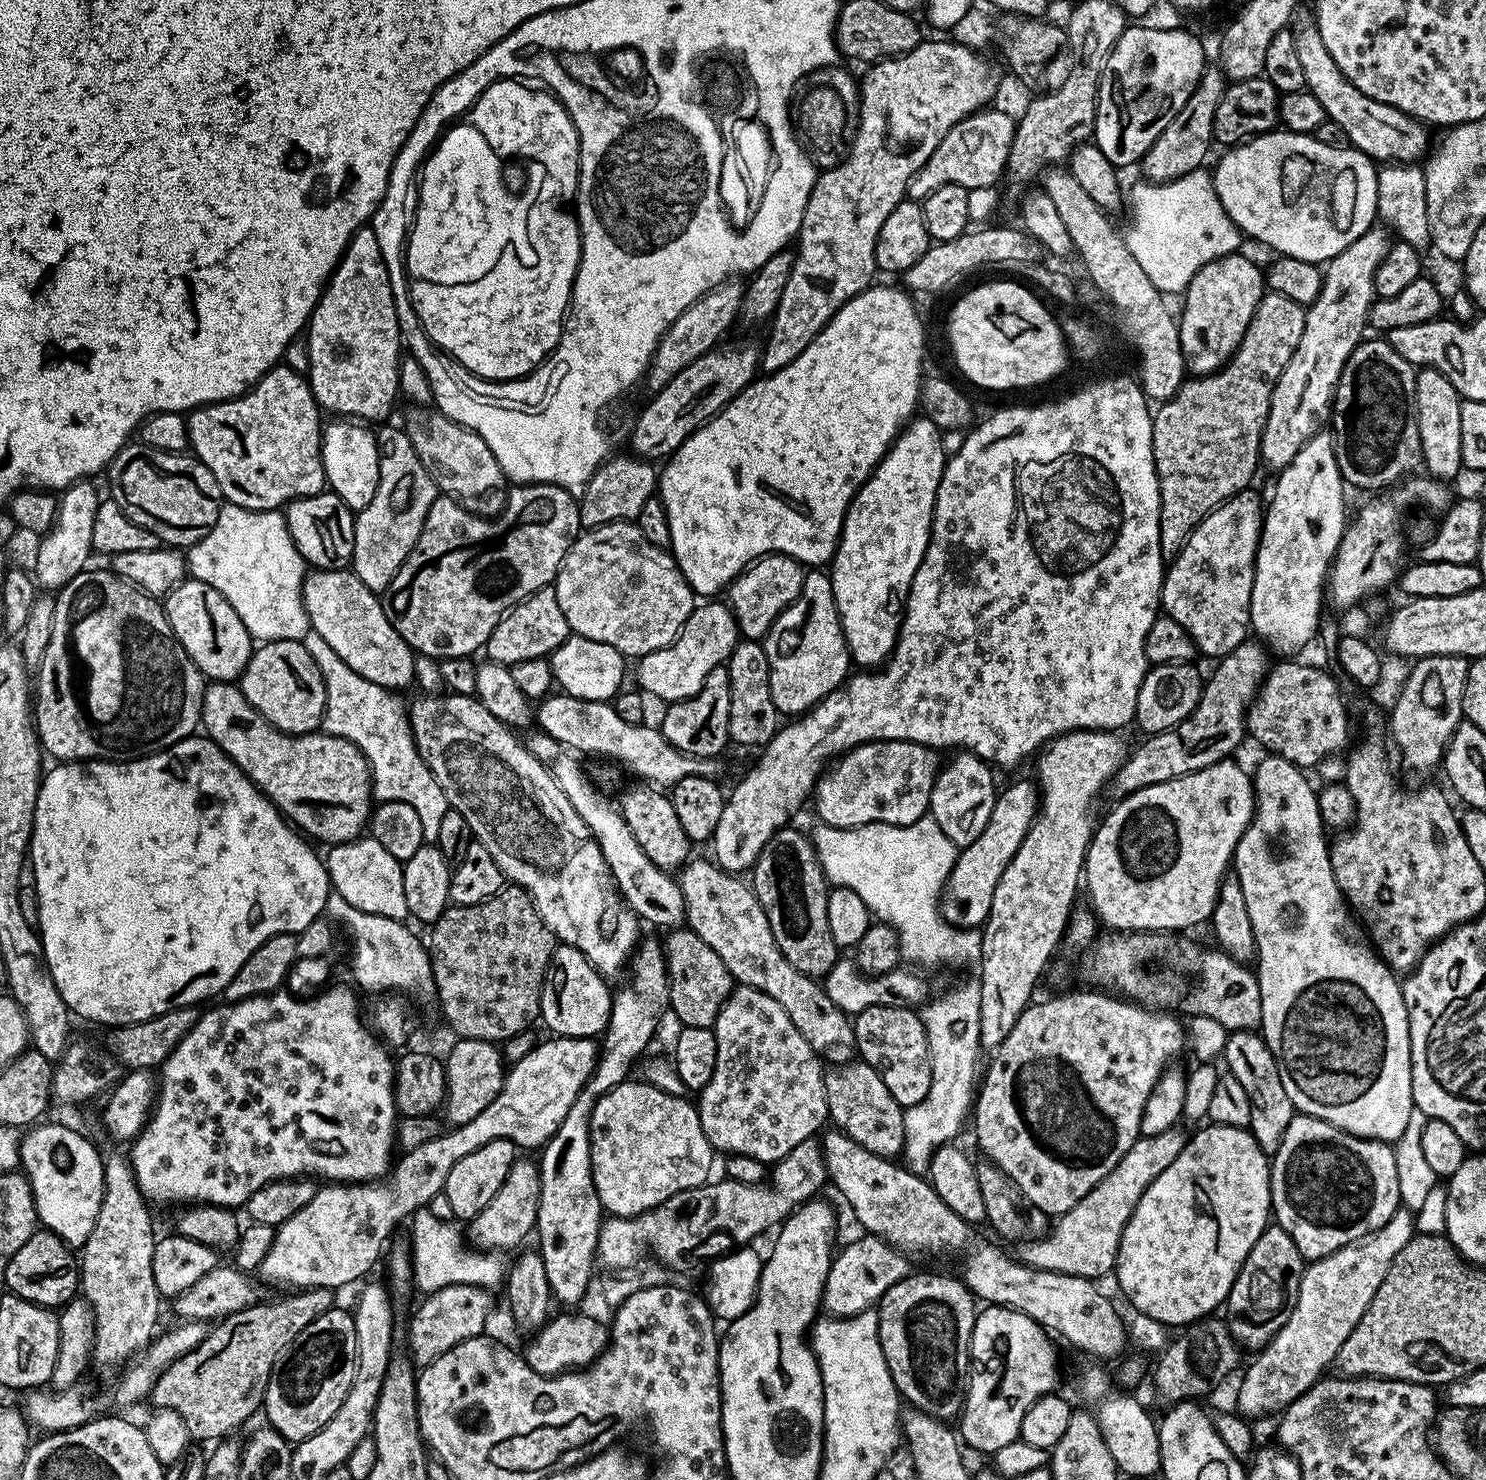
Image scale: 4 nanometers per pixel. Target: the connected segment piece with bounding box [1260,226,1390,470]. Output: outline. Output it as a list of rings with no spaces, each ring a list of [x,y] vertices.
[[[1383,227],[1369,228],[1366,234],[1362,234],[1354,242],[1350,242],[1350,246],[1346,246],[1346,250],[1342,250],[1342,254],[1327,261],[1326,267],[1323,269],[1321,292],[1316,301],[1305,311],[1302,338],[1298,338],[1298,346],[1294,350],[1290,362],[1286,362],[1286,366],[1274,386],[1274,394],[1270,398],[1270,410],[1262,430],[1260,459],[1265,465],[1268,463],[1273,470],[1285,468],[1287,464],[1294,462],[1294,454],[1298,454],[1298,450],[1302,450],[1302,446],[1309,438],[1331,417],[1332,398],[1335,395],[1342,368],[1353,350],[1363,341],[1364,324],[1366,328],[1370,320],[1372,302],[1376,296],[1372,276],[1388,252],[1390,236],[1387,235],[1389,236],[1389,233]]]

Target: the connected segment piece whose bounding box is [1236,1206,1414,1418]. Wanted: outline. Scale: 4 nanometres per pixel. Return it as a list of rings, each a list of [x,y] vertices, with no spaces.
[[[1401,1206],[1396,1209],[1396,1213],[1390,1218],[1390,1222],[1386,1222],[1386,1226],[1382,1226],[1378,1231],[1373,1232],[1371,1236],[1365,1236],[1363,1240],[1348,1244],[1342,1250],[1338,1250],[1334,1254],[1330,1254],[1321,1260],[1311,1261],[1304,1269],[1304,1277],[1300,1283],[1298,1290],[1298,1298],[1294,1310],[1290,1314],[1290,1318],[1286,1318],[1286,1326],[1282,1326],[1282,1330],[1278,1330],[1278,1334],[1272,1337],[1272,1341],[1255,1353],[1256,1361],[1249,1366],[1244,1372],[1244,1377],[1240,1380],[1240,1389],[1236,1392],[1236,1404],[1239,1415],[1244,1418],[1250,1416],[1272,1416],[1283,1413],[1285,1408],[1289,1408],[1296,1399],[1302,1394],[1306,1394],[1316,1385],[1316,1381],[1321,1379],[1329,1371],[1330,1365],[1335,1361],[1338,1350],[1342,1350],[1342,1342],[1346,1342],[1346,1338],[1350,1338],[1350,1334],[1354,1330],[1354,1326],[1358,1326],[1358,1318],[1362,1318],[1362,1314],[1366,1314],[1366,1306],[1370,1306],[1370,1302],[1374,1298],[1374,1294],[1378,1294],[1378,1286],[1382,1286],[1382,1278],[1386,1278],[1386,1270],[1390,1270],[1390,1266],[1394,1262],[1394,1258],[1398,1254],[1398,1250],[1402,1250],[1402,1246],[1406,1246],[1406,1242],[1410,1242],[1410,1238],[1414,1234],[1414,1216],[1411,1211],[1407,1212],[1407,1207]]]

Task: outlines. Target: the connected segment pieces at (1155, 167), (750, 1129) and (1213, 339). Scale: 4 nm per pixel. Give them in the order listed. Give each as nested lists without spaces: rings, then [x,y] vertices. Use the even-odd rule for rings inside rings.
[[[1209,67],[1201,74],[1198,86],[1188,95],[1186,106],[1182,106],[1182,110],[1174,114],[1170,126],[1166,126],[1162,134],[1158,134],[1154,146],[1150,146],[1150,150],[1144,155],[1142,169],[1144,168],[1145,181],[1165,184],[1205,167],[1204,159],[1207,158],[1208,151],[1214,148],[1214,114],[1218,110],[1218,102],[1222,102],[1225,87],[1226,77],[1219,67]]]
[[[733,987],[728,1001],[718,1014],[714,1031],[718,1046],[714,1074],[698,1094],[702,1134],[706,1134],[710,1146],[717,1153],[754,1158],[765,1166],[775,1165],[777,1160],[786,1158],[794,1146],[813,1139],[828,1120],[825,1069],[820,1068],[821,1057],[812,1049],[810,1042],[798,1034],[798,1026],[790,1022],[790,1014],[786,1014],[786,1010],[782,1010],[774,998],[753,988]]]
[[[1241,254],[1212,260],[1189,282],[1183,293],[1184,313],[1179,313],[1180,345],[1187,371],[1192,374],[1217,372],[1231,360],[1236,347],[1256,313],[1266,291],[1266,276],[1252,260]]]

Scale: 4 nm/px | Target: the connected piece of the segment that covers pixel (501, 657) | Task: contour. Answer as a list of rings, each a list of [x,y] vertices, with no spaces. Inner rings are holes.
[[[549,586],[533,592],[531,596],[509,608],[498,626],[494,626],[483,651],[488,652],[486,656],[489,661],[511,666],[526,662],[530,658],[551,657],[552,652],[558,650],[558,646],[562,646],[562,642],[566,642],[569,635],[566,614],[562,614],[562,606],[558,606],[555,587]]]

